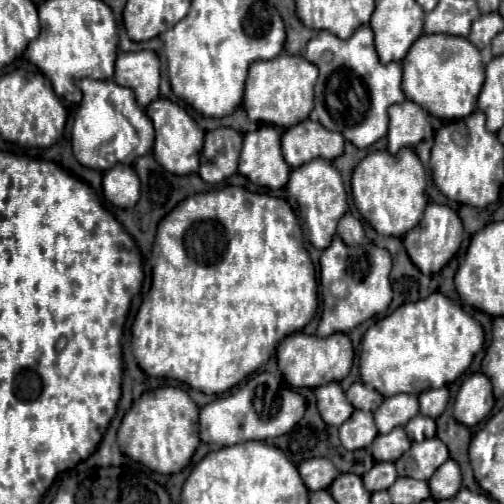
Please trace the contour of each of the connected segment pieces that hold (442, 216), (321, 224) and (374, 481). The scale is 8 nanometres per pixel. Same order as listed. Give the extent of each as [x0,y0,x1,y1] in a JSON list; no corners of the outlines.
[[404,203,462,275],[286,159,348,249],[362,463,398,493]]

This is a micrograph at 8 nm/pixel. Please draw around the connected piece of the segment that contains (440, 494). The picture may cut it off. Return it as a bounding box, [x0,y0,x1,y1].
[428,459,462,501]

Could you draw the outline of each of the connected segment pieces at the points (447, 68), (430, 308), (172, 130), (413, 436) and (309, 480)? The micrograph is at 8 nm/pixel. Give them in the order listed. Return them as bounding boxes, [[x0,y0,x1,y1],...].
[[402,35,484,121],[360,293,482,397],[146,99,204,175],[404,415,436,441],[298,457,340,491]]

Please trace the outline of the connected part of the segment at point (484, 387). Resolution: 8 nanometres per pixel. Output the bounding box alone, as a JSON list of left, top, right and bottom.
[454,373,494,427]

